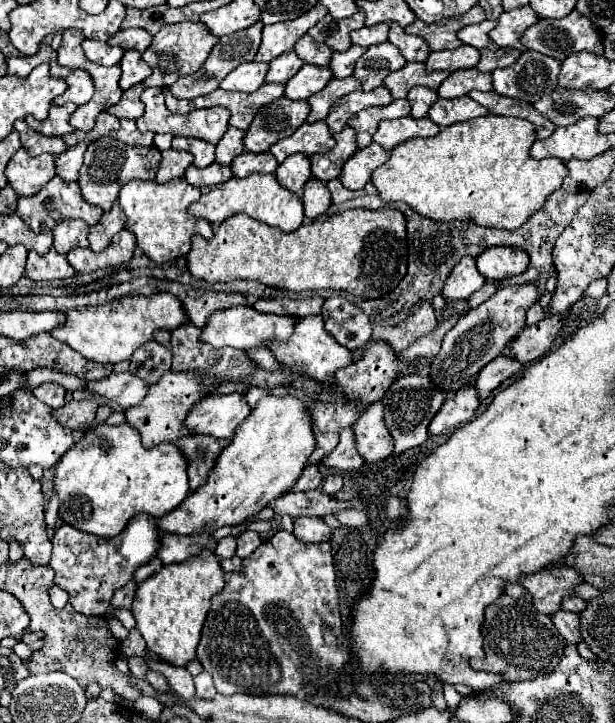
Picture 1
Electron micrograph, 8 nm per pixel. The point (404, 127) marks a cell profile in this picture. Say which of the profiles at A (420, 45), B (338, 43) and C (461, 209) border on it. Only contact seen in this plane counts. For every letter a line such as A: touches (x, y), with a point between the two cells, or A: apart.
A: apart
B: apart
C: touches (416, 137)

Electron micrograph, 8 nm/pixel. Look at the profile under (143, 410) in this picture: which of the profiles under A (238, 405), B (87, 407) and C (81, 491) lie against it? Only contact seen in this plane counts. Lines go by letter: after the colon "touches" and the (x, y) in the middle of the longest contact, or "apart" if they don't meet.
A: touches (191, 411)
B: apart
C: touches (142, 442)

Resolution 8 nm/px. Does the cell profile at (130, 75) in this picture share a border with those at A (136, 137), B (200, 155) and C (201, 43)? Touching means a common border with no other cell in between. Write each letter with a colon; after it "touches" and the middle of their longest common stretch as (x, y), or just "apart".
A: apart
B: apart
C: touches (148, 65)

